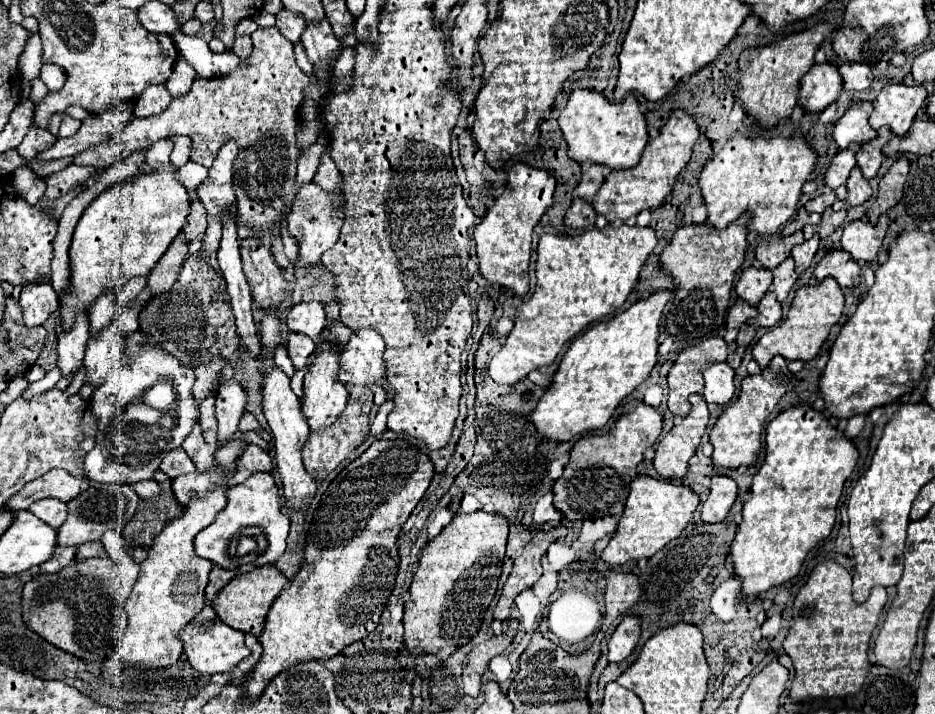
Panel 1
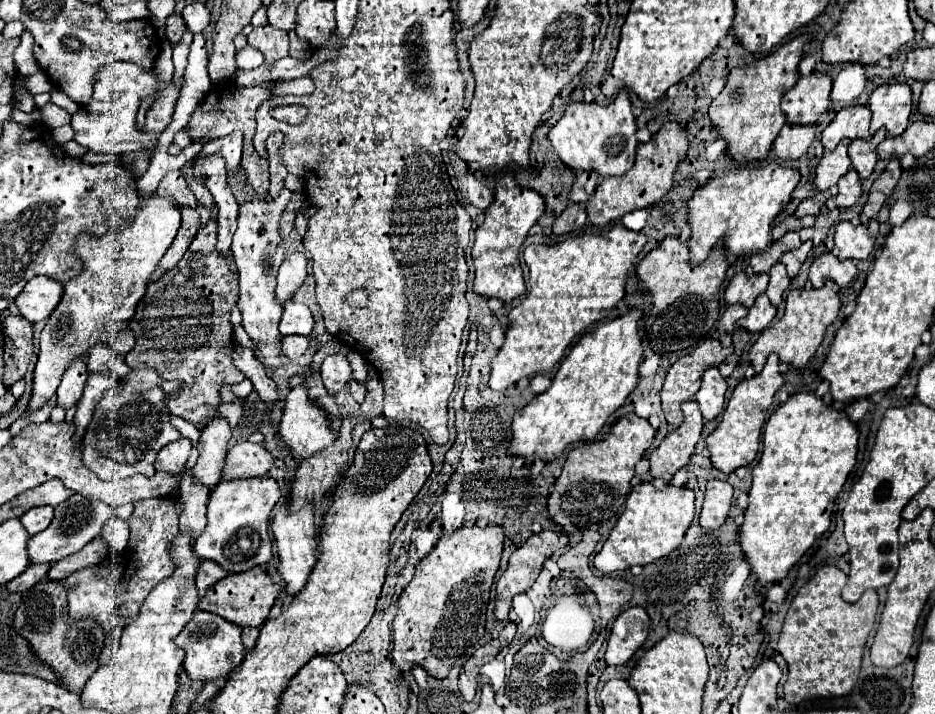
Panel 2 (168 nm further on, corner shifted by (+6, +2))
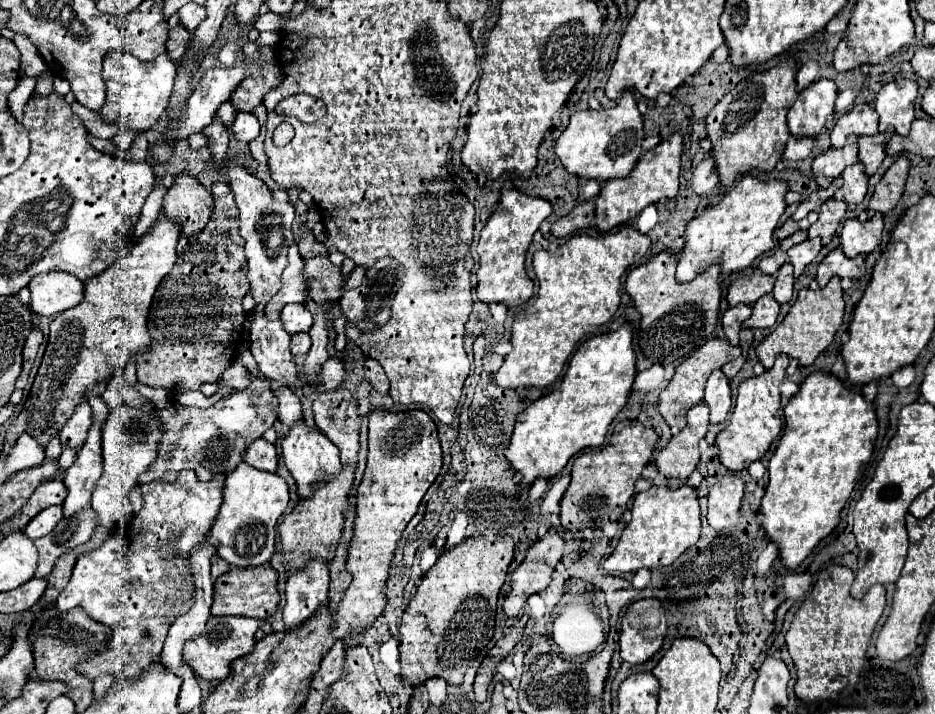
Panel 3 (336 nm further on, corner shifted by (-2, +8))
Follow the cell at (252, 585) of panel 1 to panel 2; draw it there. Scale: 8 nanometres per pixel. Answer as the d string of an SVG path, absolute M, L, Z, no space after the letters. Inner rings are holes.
M257 566L257 568L241 572L241 574L229 574L221 582L211 586L205 592L205 596L199 600L199 610L219 614L221 618L227 618L229 622L233 622L237 626L261 626L267 620L277 594L279 594L279 590L277 590L277 584L273 582L273 578Z

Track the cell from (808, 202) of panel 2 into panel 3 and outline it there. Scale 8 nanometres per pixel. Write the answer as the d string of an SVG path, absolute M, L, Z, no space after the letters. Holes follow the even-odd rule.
M835 186L819 188L817 192L813 192L811 196L807 196L807 198L797 206L797 210L795 210L795 214L793 214L791 218L793 218L793 220L801 220L801 218L805 218L811 210L819 210L819 206L821 206L825 200L829 200L829 198L833 196L833 192L835 192Z

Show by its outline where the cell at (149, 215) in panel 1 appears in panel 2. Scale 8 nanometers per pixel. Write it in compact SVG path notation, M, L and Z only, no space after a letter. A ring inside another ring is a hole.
M151 194L139 198L135 218L121 220L121 224L105 236L81 232L75 238L73 254L81 260L83 270L63 284L63 298L51 312L41 332L41 350L35 366L29 410L43 406L55 394L59 380L73 358L85 356L95 342L103 340L111 344L113 334L127 326L135 314L137 302L145 294L149 276L155 272L157 262L171 246L179 226L181 210L175 198Z

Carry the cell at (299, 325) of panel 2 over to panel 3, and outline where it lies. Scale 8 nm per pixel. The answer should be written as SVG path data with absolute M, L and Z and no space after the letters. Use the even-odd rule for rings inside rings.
M289 304L281 310L281 322L287 334L299 334L299 332L309 332L313 316L303 304Z

